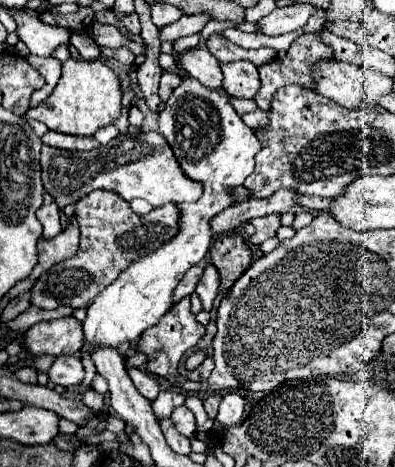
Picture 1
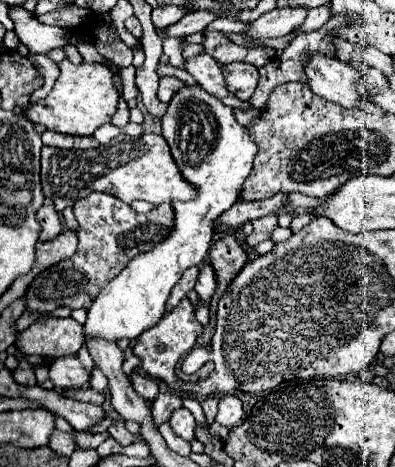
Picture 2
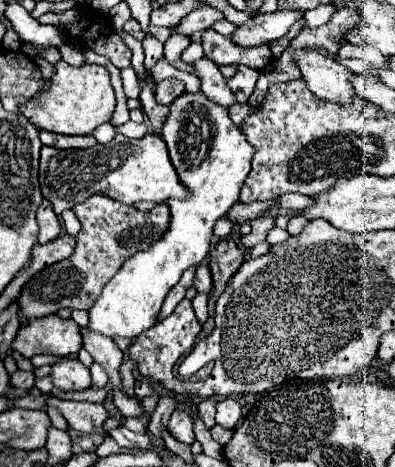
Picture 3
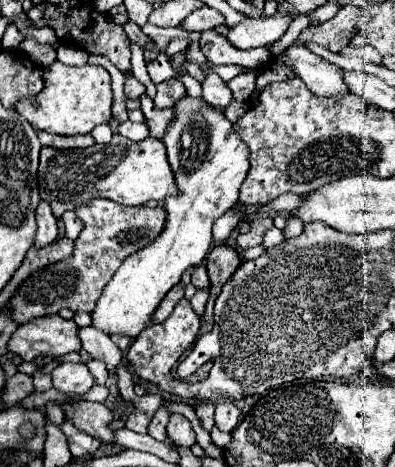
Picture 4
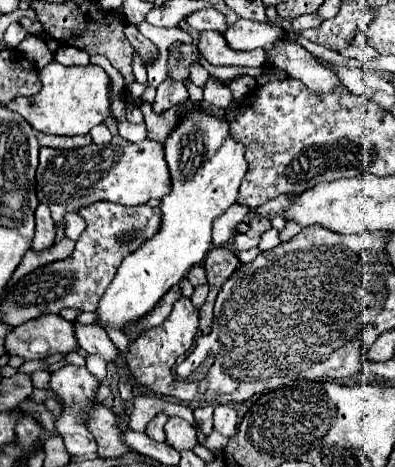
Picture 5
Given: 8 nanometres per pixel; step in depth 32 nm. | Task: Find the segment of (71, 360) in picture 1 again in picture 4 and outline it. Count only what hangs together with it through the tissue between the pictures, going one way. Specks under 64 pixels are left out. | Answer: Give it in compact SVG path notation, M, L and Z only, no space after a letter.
M60 364L58 368L52 370L52 386L66 394L68 398L80 398L84 396L92 386L94 378L86 364Z

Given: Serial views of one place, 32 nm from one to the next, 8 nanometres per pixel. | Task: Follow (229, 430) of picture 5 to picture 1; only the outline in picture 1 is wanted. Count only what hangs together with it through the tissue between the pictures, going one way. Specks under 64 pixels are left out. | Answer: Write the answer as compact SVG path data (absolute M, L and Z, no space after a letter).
M228 392L228 394L224 394L224 398L220 402L216 420L222 426L234 426L234 424L240 422L242 412L244 412L244 398L236 392Z

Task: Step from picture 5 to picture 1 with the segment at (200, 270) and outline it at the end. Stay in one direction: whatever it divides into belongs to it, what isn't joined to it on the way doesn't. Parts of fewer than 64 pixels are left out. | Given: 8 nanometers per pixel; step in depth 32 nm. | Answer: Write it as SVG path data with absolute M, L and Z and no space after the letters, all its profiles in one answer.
M206 264L204 274L202 274L202 278L200 278L198 286L196 286L196 294L200 296L204 310L212 308L212 300L218 294L218 286L220 286L220 276L218 276L216 268L212 268L212 264Z

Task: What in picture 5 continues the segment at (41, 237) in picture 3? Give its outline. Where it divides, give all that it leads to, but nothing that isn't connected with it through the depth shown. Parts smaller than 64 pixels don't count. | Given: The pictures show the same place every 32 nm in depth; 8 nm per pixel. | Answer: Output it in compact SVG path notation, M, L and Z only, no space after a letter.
M40 204L36 208L36 234L34 234L34 242L32 242L32 250L46 250L48 246L54 244L56 238L56 226L52 222L50 210L46 204Z

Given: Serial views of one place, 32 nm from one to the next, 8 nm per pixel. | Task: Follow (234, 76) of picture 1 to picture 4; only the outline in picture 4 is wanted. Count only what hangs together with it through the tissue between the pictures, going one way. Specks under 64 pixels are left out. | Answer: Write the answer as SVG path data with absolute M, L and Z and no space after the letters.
M246 72L246 74L240 74L236 78L232 78L228 82L232 94L234 94L234 100L236 102L246 102L248 96L254 94L254 88L256 88L256 74L252 72Z

